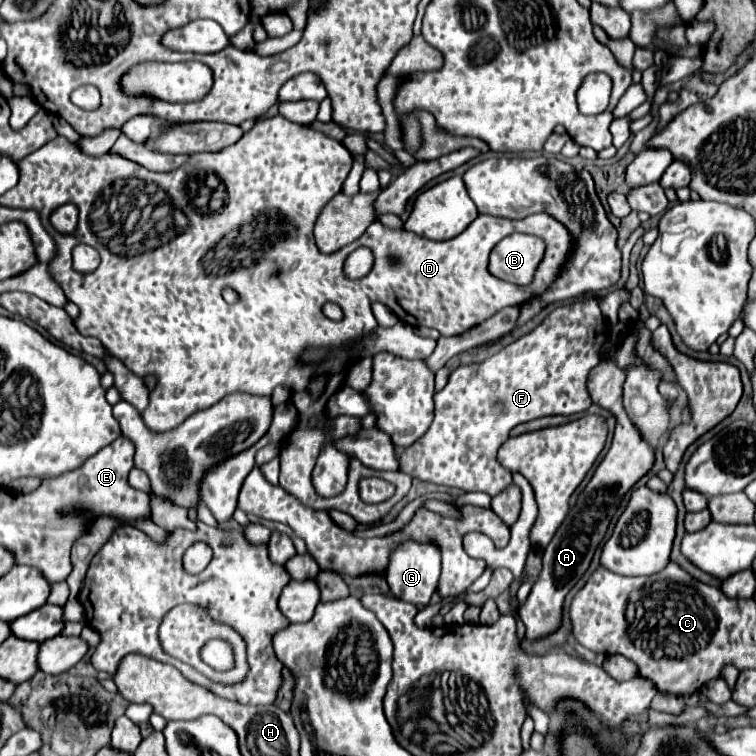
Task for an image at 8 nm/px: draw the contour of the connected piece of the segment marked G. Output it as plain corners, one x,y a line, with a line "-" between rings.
405,539
403,543
399,543
399,547
391,551
389,567
385,571
389,589
393,591
393,595
401,601
421,605
421,607
429,605
433,591
437,589
439,575
441,575
441,555
439,555
439,547
435,547
431,539
427,539
427,543
423,545
415,543
413,539

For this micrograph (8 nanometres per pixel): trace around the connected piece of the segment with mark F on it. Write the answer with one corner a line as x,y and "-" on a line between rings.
585,299
553,309
531,333
513,341
483,363
455,369
449,375
445,389
435,393
435,419
429,431
399,455
401,471
411,477
419,477
421,481
459,487
467,493
483,491
491,497
501,493
513,481
511,471
497,461
497,449
507,441
509,431
517,423
525,423
543,415
573,415
585,411
591,405
585,381
595,363
599,363
599,349
603,343
605,317
597,299

